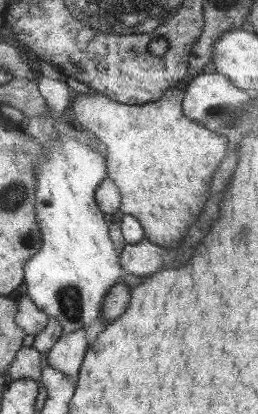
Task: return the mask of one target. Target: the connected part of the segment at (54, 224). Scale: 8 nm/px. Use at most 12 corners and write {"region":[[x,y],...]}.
{"region":[[44,145],[44,247],[27,294],[63,333],[103,317],[123,277],[95,198],[105,150]]}

